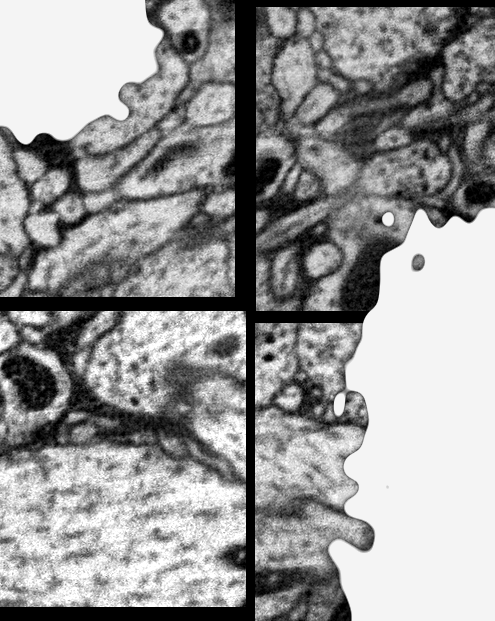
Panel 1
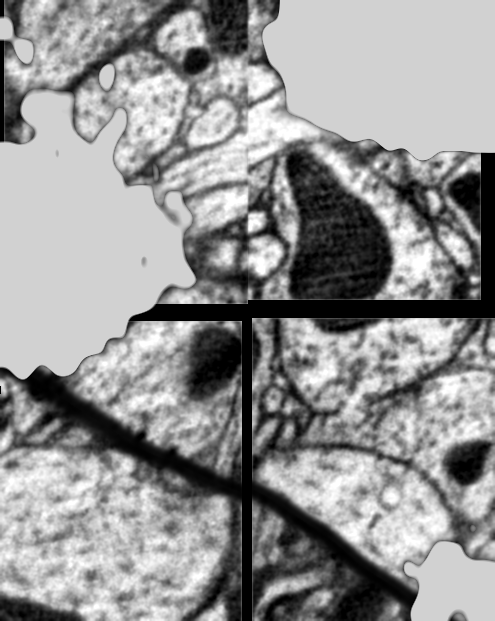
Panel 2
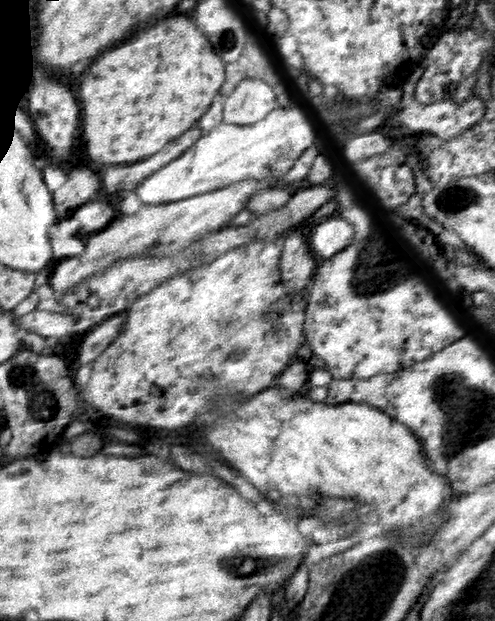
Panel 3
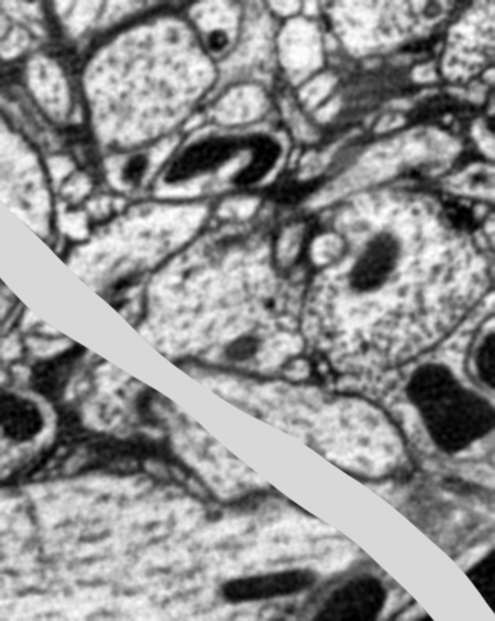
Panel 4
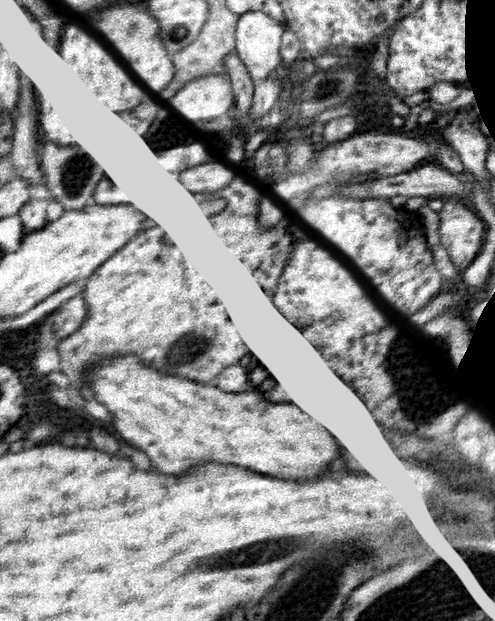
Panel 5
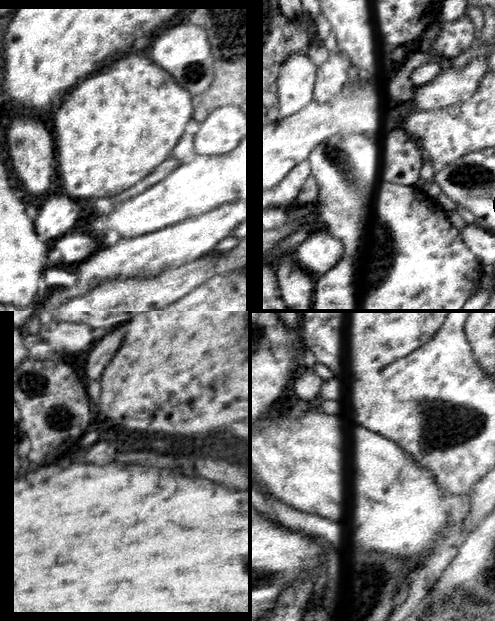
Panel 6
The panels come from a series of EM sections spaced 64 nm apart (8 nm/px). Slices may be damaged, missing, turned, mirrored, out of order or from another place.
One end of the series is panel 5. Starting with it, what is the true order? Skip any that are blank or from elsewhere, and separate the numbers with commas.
5, 4, 1, 3, 6, 2

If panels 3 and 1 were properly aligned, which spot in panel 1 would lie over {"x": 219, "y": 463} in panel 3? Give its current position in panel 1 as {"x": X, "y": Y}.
{"x": 207, "y": 454}

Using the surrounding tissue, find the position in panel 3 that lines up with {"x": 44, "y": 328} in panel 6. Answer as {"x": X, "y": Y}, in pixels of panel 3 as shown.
{"x": 35, "y": 317}

